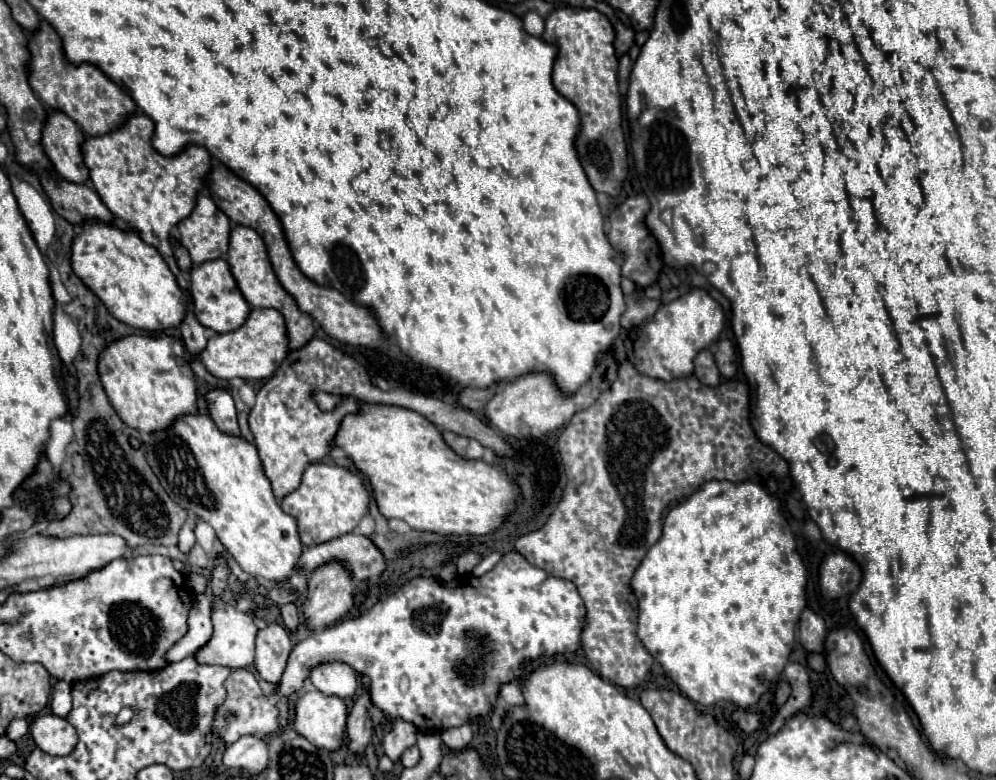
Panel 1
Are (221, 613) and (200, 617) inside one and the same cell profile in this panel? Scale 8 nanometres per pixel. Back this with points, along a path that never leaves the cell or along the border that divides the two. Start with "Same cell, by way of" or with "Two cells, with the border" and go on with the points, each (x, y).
Two cells, with the border (195, 654), (202, 647), (204, 647), (206, 643), (208, 643), (208, 641), (212, 638), (213, 635), (213, 626), (211, 622), (211, 602)

